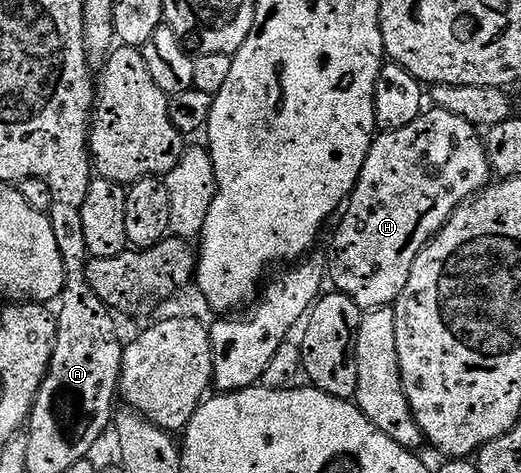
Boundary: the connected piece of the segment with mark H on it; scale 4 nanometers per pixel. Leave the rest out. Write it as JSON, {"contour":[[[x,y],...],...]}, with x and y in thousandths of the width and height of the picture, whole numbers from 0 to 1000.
{"contour":[[[829,226],[808,245],[804,256],[787,260],[770,273],[747,273],[731,279],[720,292],[710,311],[710,319],[702,328],[702,345],[691,364],[687,387],[676,400],[676,412],[664,427],[664,440],[658,444],[660,461],[653,467],[653,478],[645,484],[645,495],[637,501],[637,537],[626,550],[626,577],[641,600],[643,617],[662,619],[679,643],[691,647],[693,655],[712,658],[716,653],[735,653],[750,647],[768,630],[772,615],[779,607],[779,598],[787,590],[787,573],[795,564],[795,548],[814,529],[814,520],[850,484],[860,465],[868,461],[868,448],[879,436],[891,431],[893,425],[914,414],[916,408],[937,397],[946,381],[944,347],[937,342],[937,319],[933,313],[931,292],[925,288],[923,275],[912,264],[902,262],[894,252],[881,249],[864,235]]]}

